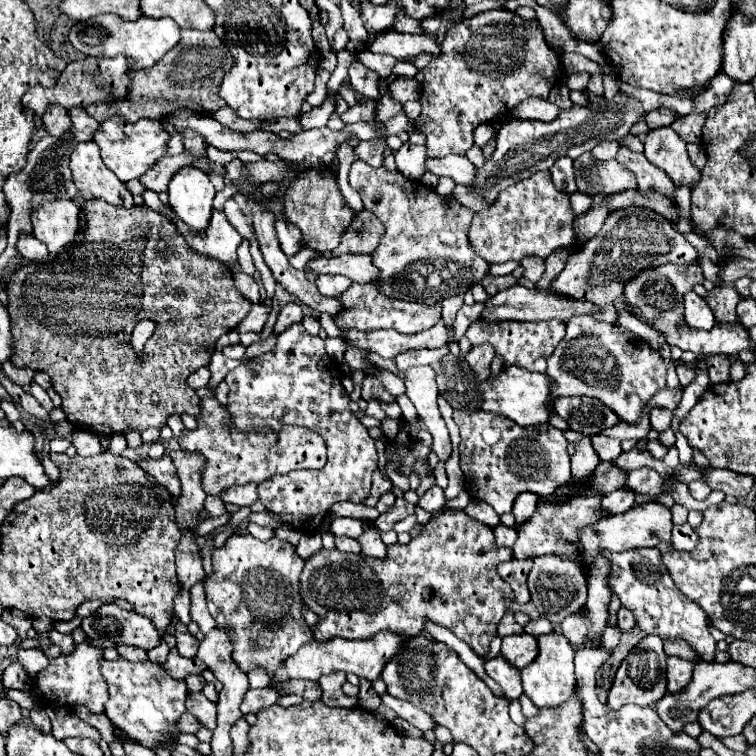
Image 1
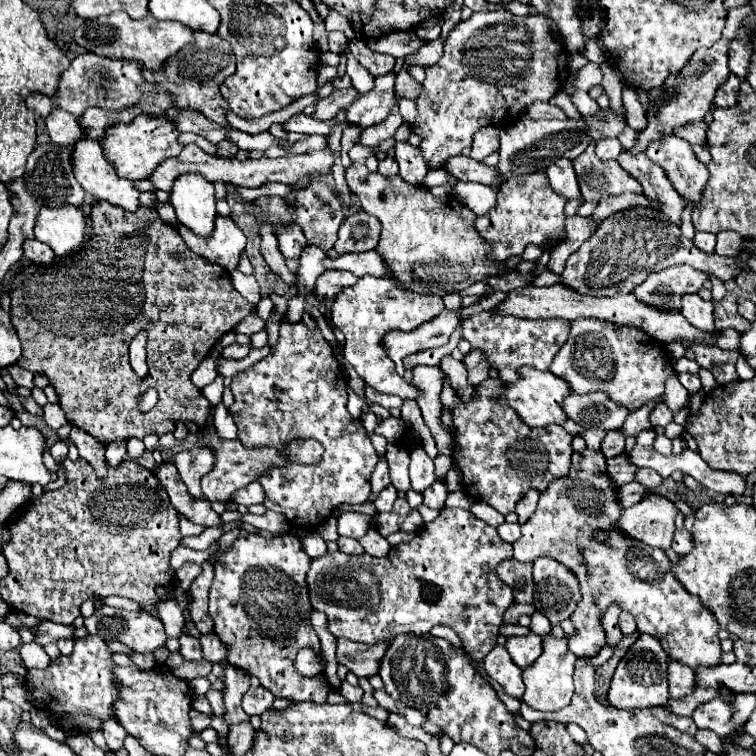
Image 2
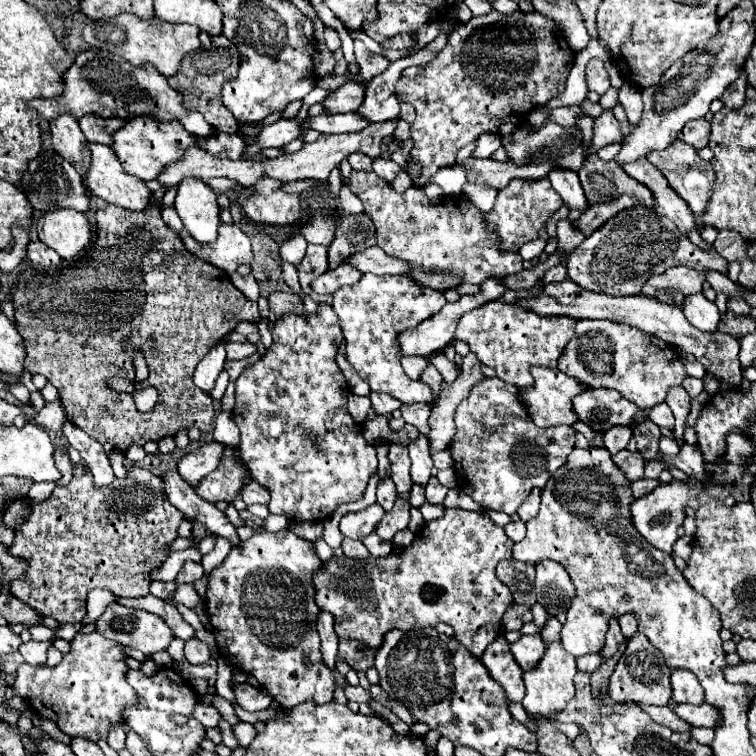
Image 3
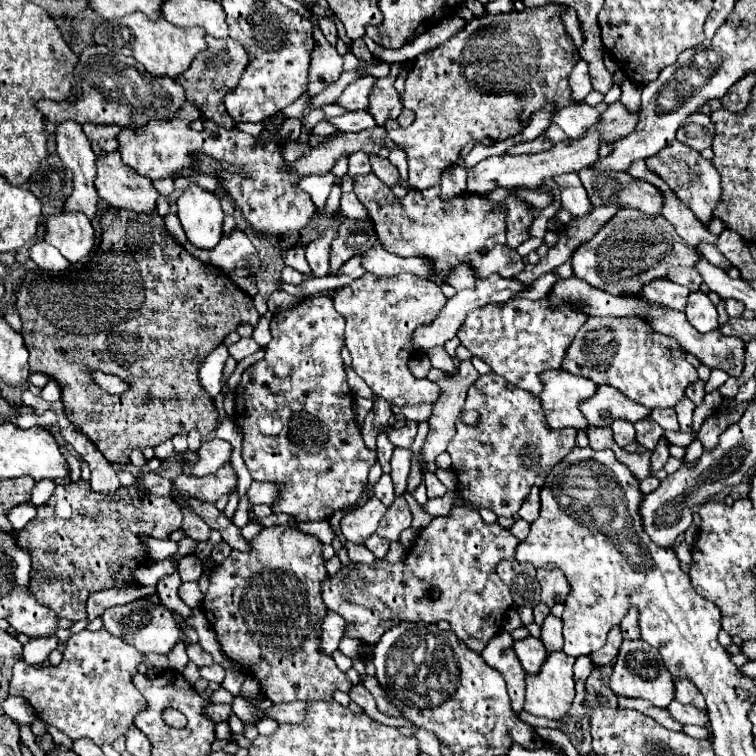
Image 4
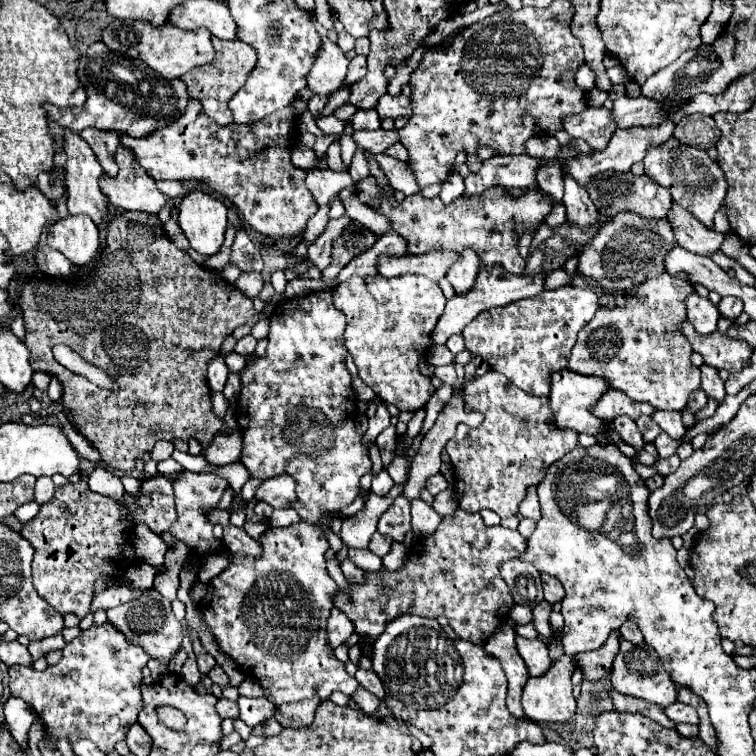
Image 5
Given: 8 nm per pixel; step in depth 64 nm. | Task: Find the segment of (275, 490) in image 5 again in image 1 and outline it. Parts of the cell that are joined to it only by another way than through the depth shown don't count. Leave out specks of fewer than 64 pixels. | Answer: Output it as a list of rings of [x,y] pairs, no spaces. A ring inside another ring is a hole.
[[[250,482],[250,484],[244,484],[244,486],[232,486],[220,498],[224,502],[232,502],[236,506],[250,506],[258,500],[258,484]]]

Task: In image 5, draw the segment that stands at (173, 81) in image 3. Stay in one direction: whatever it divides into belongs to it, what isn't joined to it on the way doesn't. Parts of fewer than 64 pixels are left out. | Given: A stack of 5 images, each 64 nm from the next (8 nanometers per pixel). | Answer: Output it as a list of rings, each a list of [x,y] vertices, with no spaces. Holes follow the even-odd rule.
[[[214,38],[214,48],[216,56],[210,64],[200,66],[196,70],[190,70],[182,76],[182,80],[188,86],[188,96],[198,98],[204,106],[204,112],[218,124],[230,124],[232,122],[232,112],[228,108],[228,100],[246,84],[252,66],[256,66],[256,50],[250,44],[244,44],[242,40],[220,40]]]

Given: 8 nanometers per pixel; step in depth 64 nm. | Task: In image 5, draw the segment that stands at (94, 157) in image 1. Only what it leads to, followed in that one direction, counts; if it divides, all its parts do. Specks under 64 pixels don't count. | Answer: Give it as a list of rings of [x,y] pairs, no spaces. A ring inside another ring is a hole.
[[[118,146],[114,160],[120,168],[118,176],[102,176],[100,180],[100,188],[114,208],[158,214],[170,202],[170,198],[156,188],[156,180],[144,174],[144,168],[136,164],[136,156],[132,156],[128,148]]]

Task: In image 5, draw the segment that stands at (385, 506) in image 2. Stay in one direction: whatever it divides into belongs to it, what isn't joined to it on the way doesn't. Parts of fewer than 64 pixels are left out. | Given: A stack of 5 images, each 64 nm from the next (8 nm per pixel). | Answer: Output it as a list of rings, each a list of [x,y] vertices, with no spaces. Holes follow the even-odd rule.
[[[382,470],[382,472],[378,472],[374,478],[372,478],[372,492],[374,494],[380,494],[380,496],[384,496],[384,494],[388,494],[388,490],[392,488],[392,478],[390,478],[390,474],[386,472],[386,470]]]

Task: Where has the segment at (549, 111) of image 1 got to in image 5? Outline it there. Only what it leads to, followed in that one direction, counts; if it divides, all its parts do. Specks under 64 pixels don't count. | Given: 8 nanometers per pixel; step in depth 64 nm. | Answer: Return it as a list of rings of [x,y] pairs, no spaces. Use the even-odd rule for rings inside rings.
[[[588,106],[584,112],[564,118],[564,130],[574,138],[588,140],[592,150],[604,150],[616,130],[616,124],[612,124],[612,112],[608,108]]]

